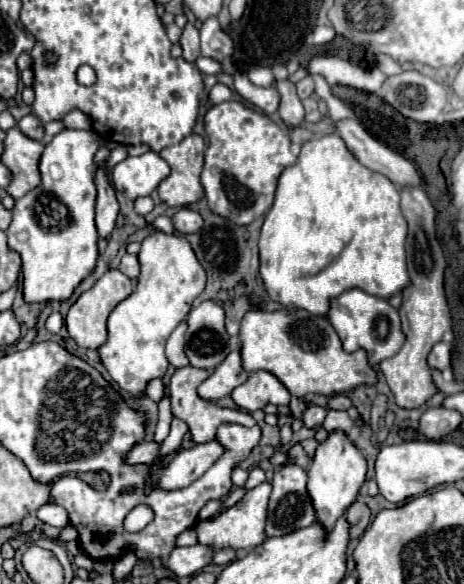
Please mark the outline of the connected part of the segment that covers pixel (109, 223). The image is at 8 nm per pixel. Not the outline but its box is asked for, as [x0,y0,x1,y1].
[95,146,127,238]

